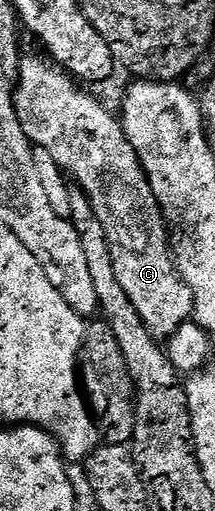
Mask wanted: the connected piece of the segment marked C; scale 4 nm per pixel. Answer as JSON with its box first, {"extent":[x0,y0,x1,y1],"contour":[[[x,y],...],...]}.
{"extent":[16,56,193,340],"contour":[[[40,56],[24,60],[40,66],[38,74],[26,74],[19,79],[34,80],[40,88],[40,100],[34,108],[16,109],[23,134],[35,147],[49,151],[65,175],[87,194],[95,216],[106,230],[116,280],[152,335],[160,340],[169,338],[193,317],[193,291],[176,270],[167,221],[144,168],[134,164],[140,160],[125,136],[124,127],[116,128],[121,121],[116,116],[108,118],[104,114],[108,106],[103,101],[96,106],[95,95],[88,100],[89,91],[84,96],[78,94],[80,86],[76,82],[68,84],[73,77],[62,68]]]}

